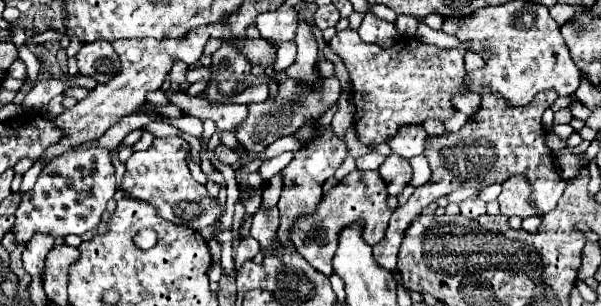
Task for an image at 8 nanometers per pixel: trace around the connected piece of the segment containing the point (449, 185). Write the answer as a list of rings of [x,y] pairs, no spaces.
[[[542,91],[532,103],[528,103],[528,107],[508,107],[508,103],[504,103],[504,99],[500,99],[498,95],[482,95],[478,113],[472,113],[460,131],[446,131],[440,137],[428,137],[424,155],[428,157],[432,177],[422,187],[416,187],[404,207],[392,213],[384,239],[372,249],[378,267],[396,271],[398,247],[408,225],[420,215],[422,207],[430,205],[438,197],[452,193],[462,181],[484,179],[486,183],[504,183],[512,175],[524,173],[534,187],[536,205],[540,207],[540,211],[552,211],[566,189],[566,181],[556,173],[552,151],[544,145],[546,129],[542,127],[542,113],[554,103],[556,97],[558,95],[554,91]]]

